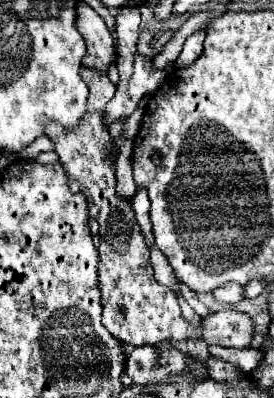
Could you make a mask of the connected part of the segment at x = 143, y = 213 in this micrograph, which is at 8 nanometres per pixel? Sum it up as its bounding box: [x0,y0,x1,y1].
[132,188,154,248]

